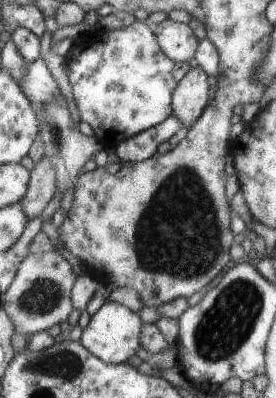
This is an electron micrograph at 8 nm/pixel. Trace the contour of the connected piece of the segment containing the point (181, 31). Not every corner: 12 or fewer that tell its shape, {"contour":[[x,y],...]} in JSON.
{"contour":[[166,18],[154,31],[176,63],[194,57],[198,39],[188,24]]}

